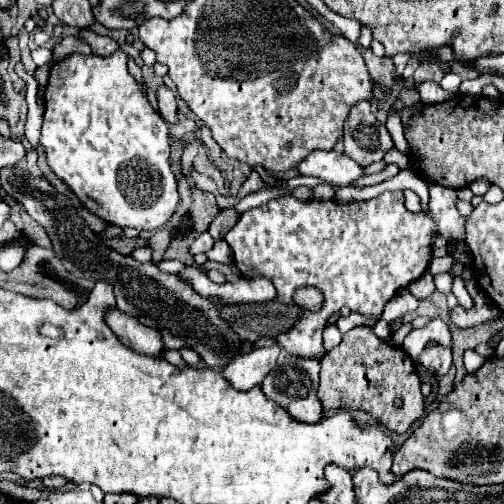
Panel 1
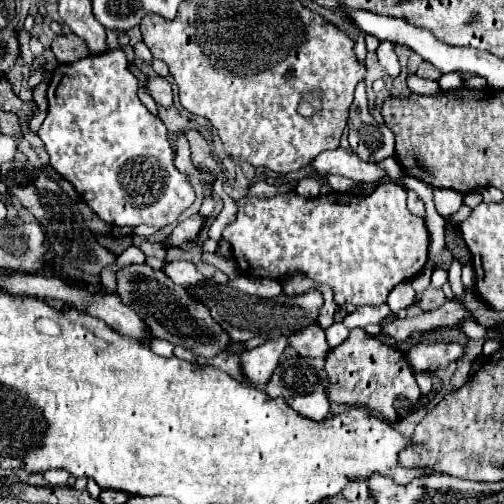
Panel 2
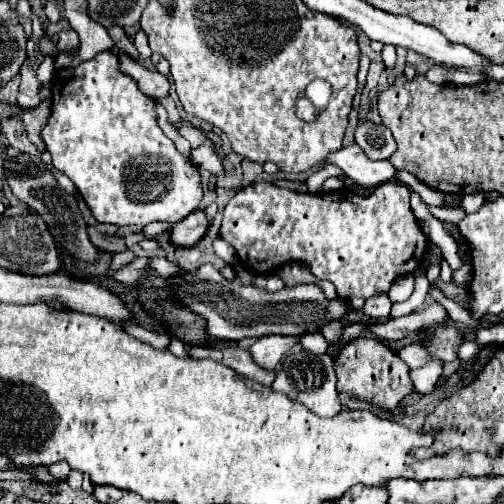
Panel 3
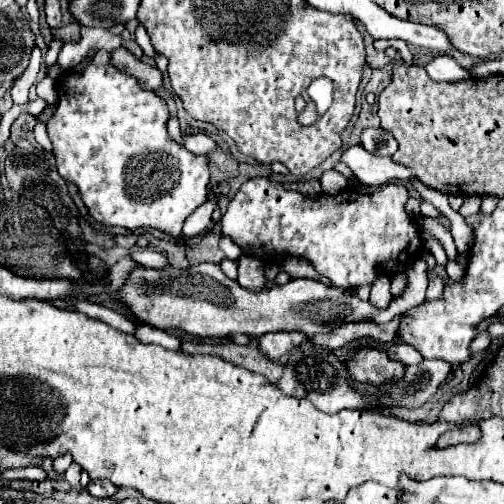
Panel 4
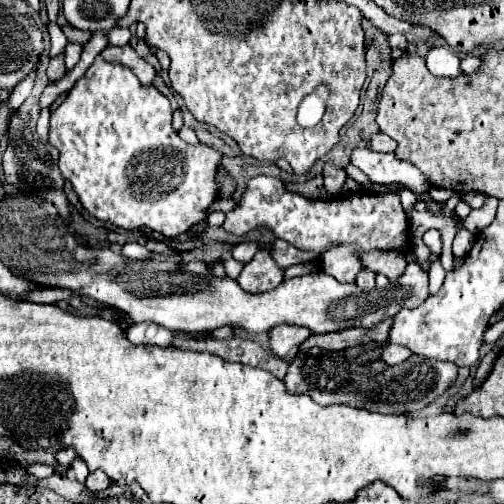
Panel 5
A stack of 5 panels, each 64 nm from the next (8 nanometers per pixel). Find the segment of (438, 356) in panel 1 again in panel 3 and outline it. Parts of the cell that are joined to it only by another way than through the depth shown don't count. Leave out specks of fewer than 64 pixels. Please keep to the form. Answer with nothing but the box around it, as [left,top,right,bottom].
[394,340,484,368]

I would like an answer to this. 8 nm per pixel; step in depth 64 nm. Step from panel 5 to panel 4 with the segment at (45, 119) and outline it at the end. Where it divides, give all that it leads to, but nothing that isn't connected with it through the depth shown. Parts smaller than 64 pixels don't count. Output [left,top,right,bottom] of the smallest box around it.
[34,122,52,152]

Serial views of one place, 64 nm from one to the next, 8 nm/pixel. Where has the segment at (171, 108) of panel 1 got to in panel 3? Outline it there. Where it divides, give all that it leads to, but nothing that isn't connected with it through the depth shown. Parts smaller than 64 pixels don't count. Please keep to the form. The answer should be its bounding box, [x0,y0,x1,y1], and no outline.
[118,54,168,98]

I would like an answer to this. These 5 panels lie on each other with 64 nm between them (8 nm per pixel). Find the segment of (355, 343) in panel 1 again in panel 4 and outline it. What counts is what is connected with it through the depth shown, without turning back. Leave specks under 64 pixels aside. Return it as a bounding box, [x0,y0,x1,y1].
[348,348,404,386]

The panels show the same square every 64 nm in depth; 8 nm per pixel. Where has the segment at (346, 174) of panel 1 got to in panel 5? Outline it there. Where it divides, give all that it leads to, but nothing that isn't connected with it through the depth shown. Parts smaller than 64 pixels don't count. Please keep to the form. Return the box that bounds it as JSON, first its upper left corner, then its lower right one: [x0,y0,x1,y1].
[352,148,432,196]

